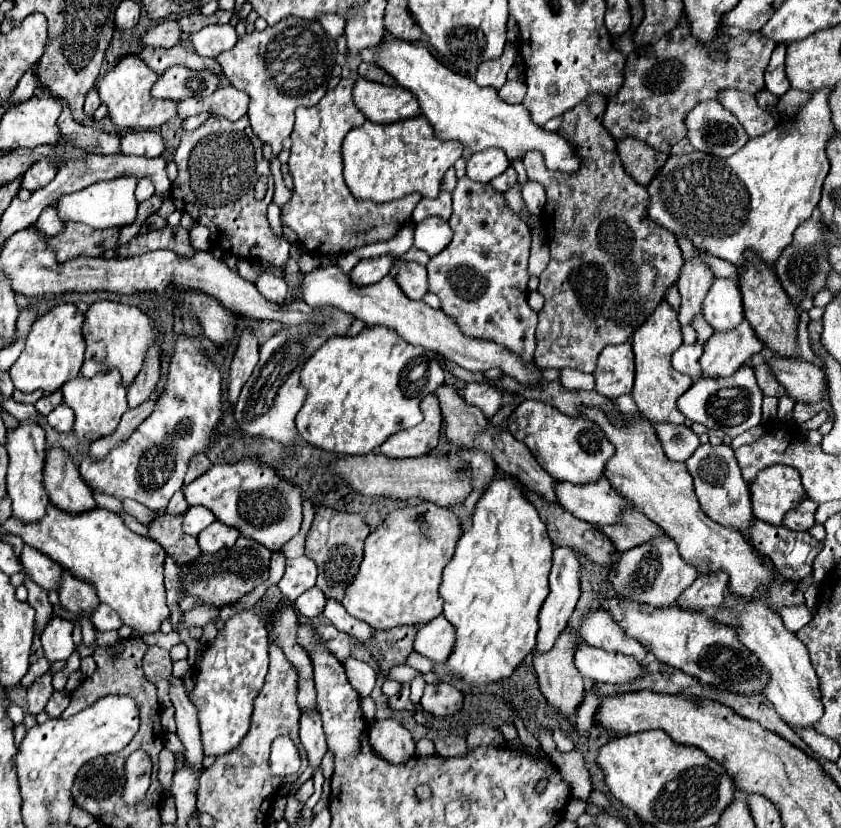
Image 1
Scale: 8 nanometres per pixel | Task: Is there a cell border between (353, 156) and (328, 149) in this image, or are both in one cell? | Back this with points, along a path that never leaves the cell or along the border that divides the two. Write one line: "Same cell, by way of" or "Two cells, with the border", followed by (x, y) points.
Two cells, with the border (367, 120), (360, 127), (350, 129), (342, 141), (343, 176), (354, 199), (360, 201), (368, 200), (377, 204), (382, 203)

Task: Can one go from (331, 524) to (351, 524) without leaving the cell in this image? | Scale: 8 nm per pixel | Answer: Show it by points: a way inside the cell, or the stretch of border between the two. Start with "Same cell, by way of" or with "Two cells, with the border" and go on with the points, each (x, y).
Same cell, by way of (341, 520)

